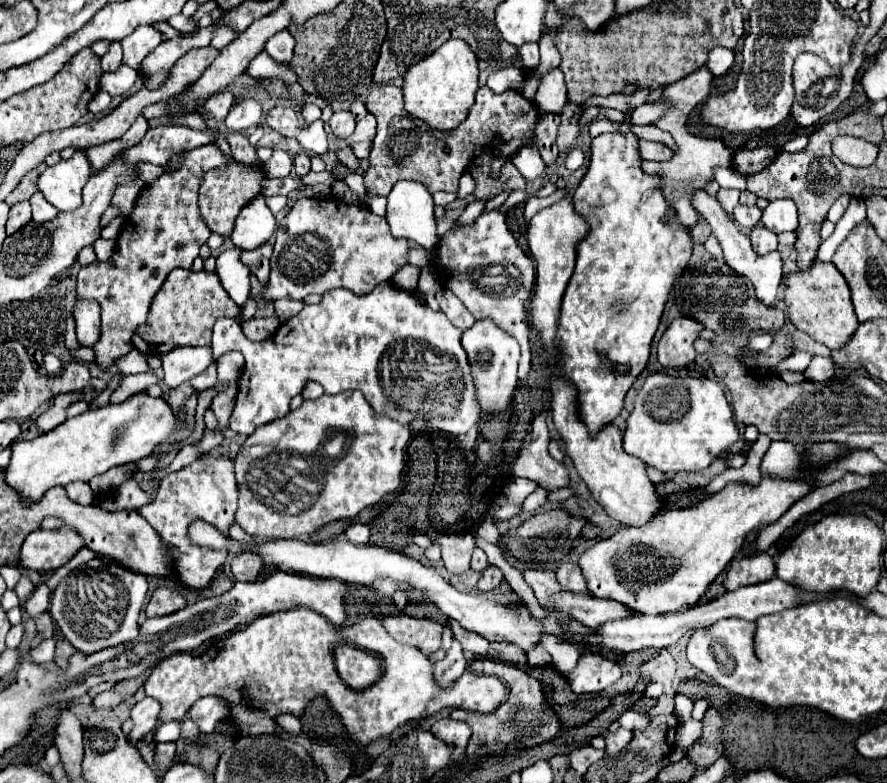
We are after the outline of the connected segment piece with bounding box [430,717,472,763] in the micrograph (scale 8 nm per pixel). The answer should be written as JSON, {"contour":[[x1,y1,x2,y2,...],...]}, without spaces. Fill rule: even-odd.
{"contour":[[450,717,446,719,440,719,432,725,430,729,440,741,452,741,454,747,458,747,458,759,454,759,454,763,462,763,464,761,464,749,466,749,466,743,470,739,470,727,468,723,464,721,454,721]]}

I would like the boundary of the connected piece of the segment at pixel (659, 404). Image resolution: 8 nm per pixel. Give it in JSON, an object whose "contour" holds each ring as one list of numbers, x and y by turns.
{"contour":[[654,373,646,379,636,397,632,415,626,421,624,451,660,471,702,471,720,451,740,439,724,389,708,377,672,377]]}

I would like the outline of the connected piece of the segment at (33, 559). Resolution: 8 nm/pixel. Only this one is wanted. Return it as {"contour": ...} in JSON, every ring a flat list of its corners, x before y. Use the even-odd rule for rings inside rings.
{"contour":[[70,527,60,529,36,529,32,531,20,551,20,567,32,571,48,571,58,569,68,563,84,543,78,531]]}

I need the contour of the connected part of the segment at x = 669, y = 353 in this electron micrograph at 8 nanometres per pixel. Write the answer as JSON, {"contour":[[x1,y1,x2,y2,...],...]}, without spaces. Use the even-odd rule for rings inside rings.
{"contour":[[676,317,664,331,658,345,658,361,662,367,682,369,696,359,694,341,700,339,704,325,692,317]]}

